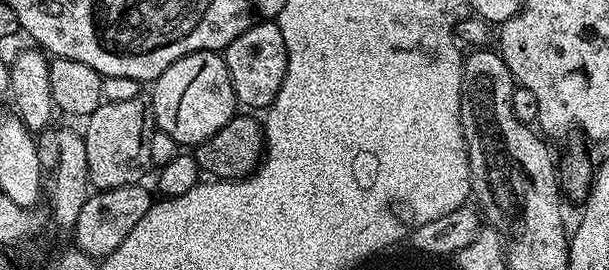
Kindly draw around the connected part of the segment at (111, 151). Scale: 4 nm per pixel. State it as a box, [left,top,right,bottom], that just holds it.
[83,96,154,190]

